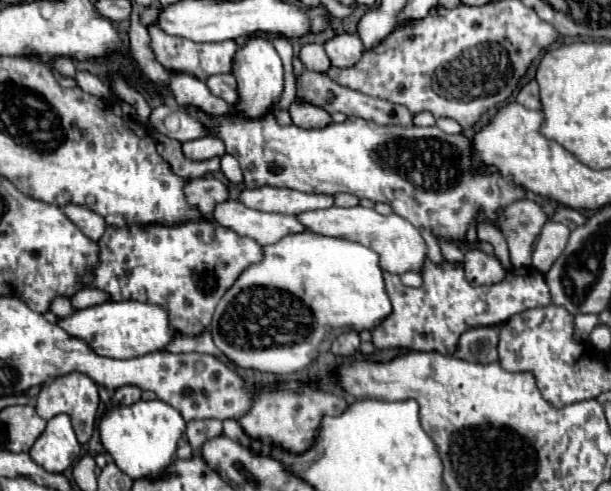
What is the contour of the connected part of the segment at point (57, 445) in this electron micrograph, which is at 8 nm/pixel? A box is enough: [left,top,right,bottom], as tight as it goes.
[29,414,81,474]

